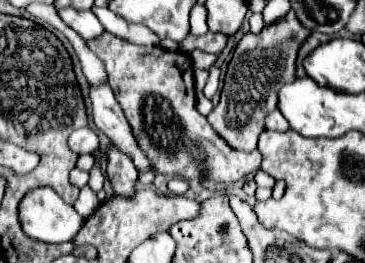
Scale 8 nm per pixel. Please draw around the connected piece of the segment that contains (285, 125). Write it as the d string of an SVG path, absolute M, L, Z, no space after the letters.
M275 109L273 113L269 113L269 117L265 119L265 127L271 129L271 131L287 131L287 129L291 129L289 121L281 115L279 109Z

